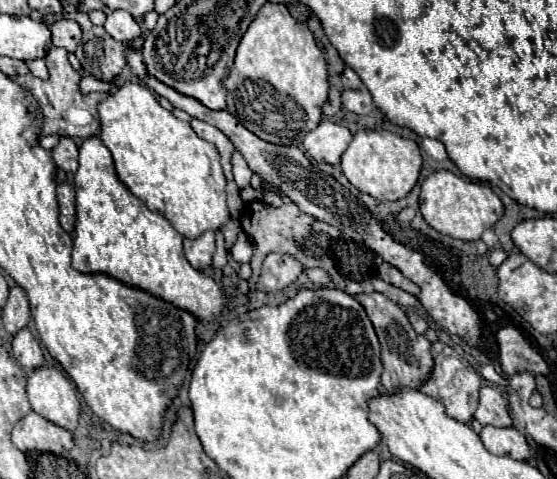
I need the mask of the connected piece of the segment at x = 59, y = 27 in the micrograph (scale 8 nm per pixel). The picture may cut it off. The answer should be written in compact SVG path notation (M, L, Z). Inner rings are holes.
M63 19L63 21L53 23L49 29L51 29L51 35L53 35L53 45L55 47L63 47L69 53L75 53L77 45L81 41L81 29L75 21Z

